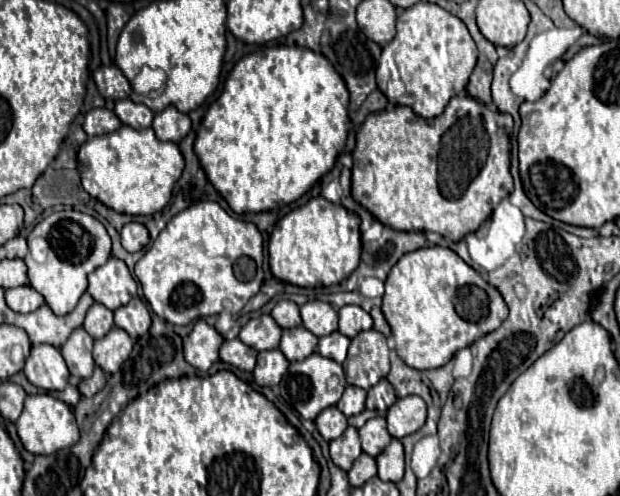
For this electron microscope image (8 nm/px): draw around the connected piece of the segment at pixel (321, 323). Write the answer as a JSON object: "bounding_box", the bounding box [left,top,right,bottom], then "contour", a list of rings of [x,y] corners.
{"bounding_box":[301,301,337,337],"contour":[[[309,301],[301,307],[303,327],[311,331],[315,337],[329,335],[337,329],[337,313],[329,303],[323,301]]]}

